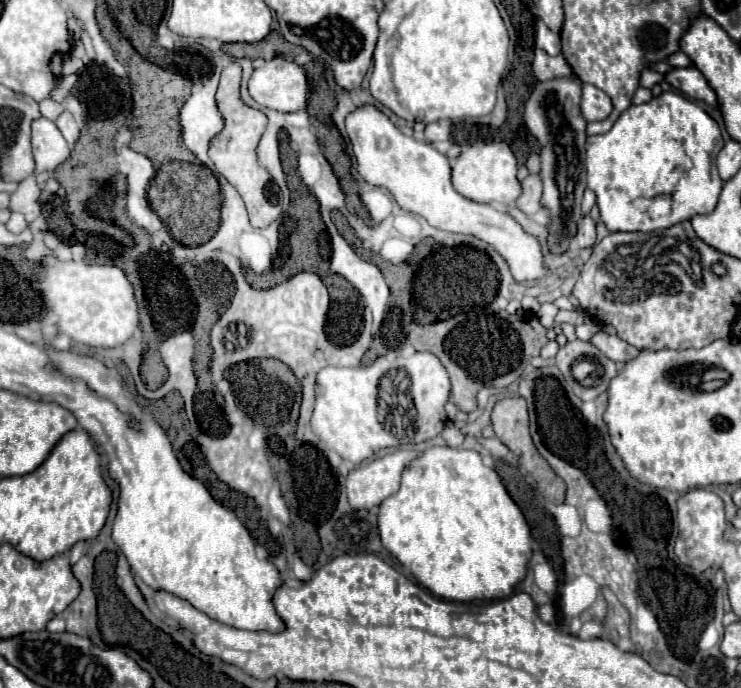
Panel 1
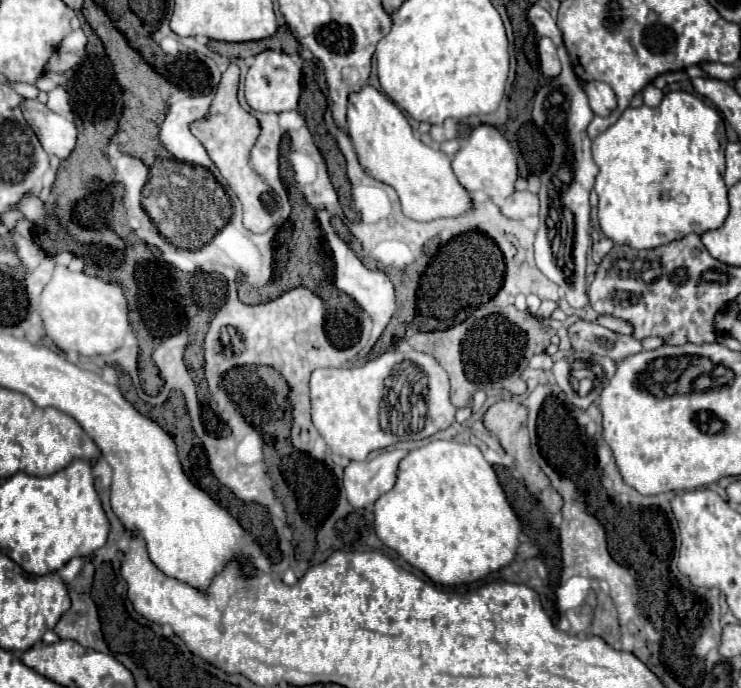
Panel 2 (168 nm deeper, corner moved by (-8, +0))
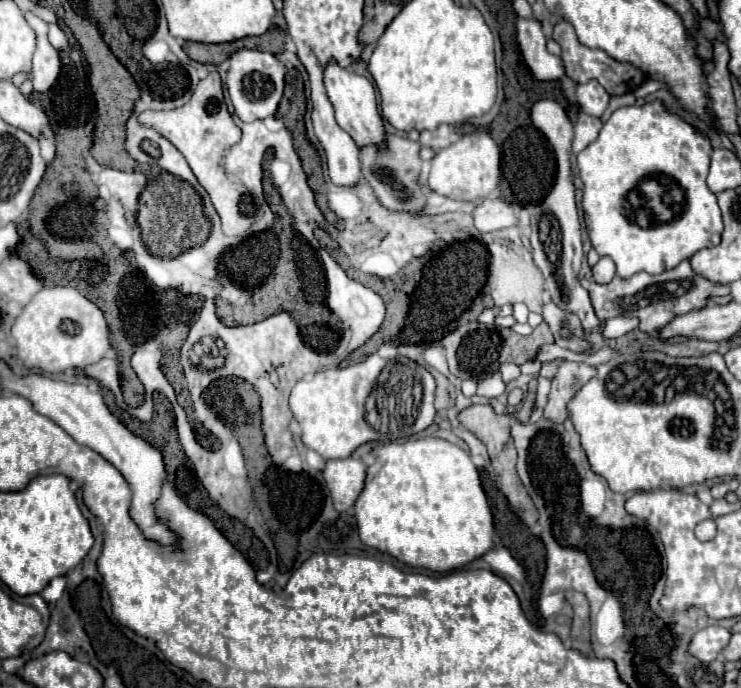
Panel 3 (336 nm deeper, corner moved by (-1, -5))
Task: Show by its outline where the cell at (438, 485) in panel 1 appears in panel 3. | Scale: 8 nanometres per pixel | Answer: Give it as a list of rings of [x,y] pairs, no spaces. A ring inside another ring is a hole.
[[[421,438],[383,444],[377,446],[373,454],[377,460],[369,466],[365,488],[355,502],[355,518],[363,544],[393,556],[411,568],[425,568],[437,574],[463,568],[495,546],[497,532],[493,514],[481,486],[479,470],[465,450],[441,438]]]

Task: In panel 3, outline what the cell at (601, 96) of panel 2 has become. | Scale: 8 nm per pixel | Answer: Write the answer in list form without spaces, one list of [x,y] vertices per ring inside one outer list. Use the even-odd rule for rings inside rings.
[[[595,80],[577,86],[577,102],[579,102],[581,110],[591,116],[601,116],[607,110],[609,100],[611,100],[611,96]]]

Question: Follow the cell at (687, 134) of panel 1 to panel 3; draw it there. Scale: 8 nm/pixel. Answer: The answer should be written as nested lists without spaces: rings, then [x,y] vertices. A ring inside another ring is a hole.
[[[663,100],[645,106],[617,108],[603,124],[595,142],[577,154],[583,180],[583,212],[589,238],[599,256],[611,256],[621,278],[635,272],[663,272],[691,258],[697,250],[719,244],[723,232],[717,196],[707,186],[711,140],[679,114],[667,110]]]

